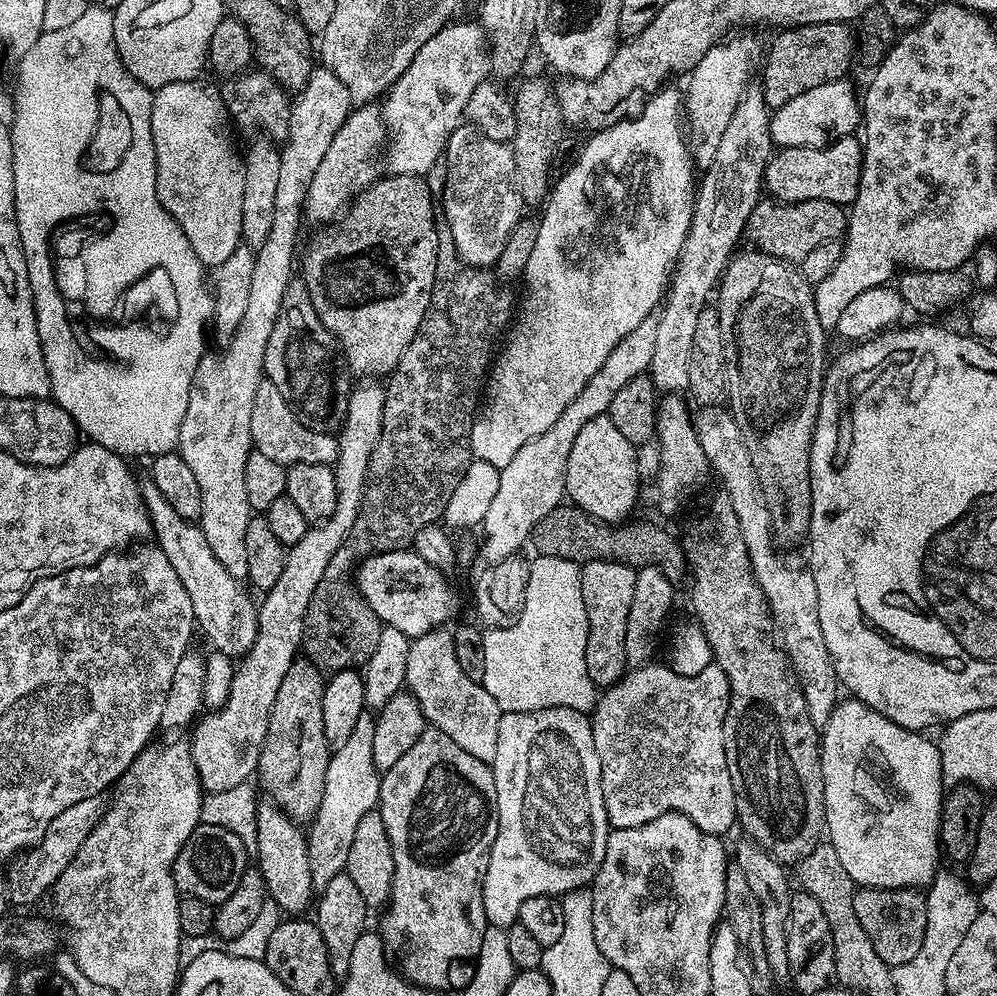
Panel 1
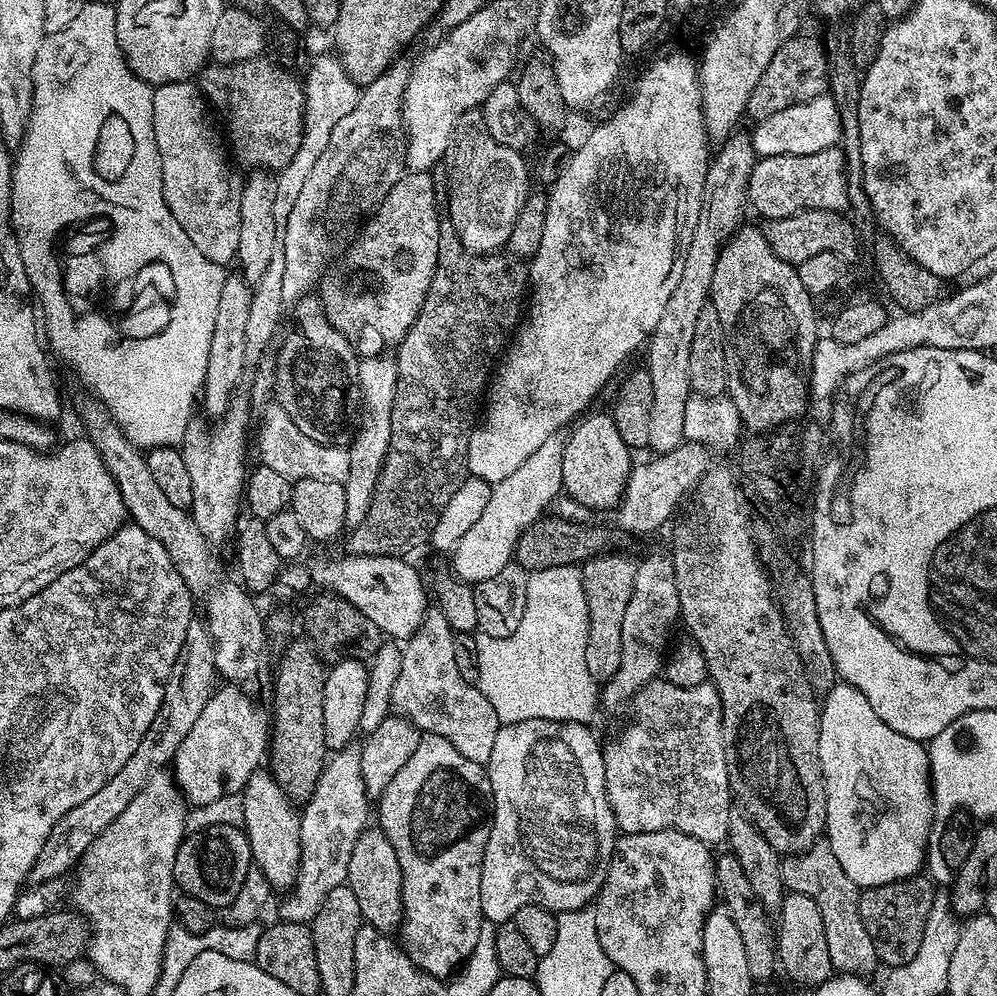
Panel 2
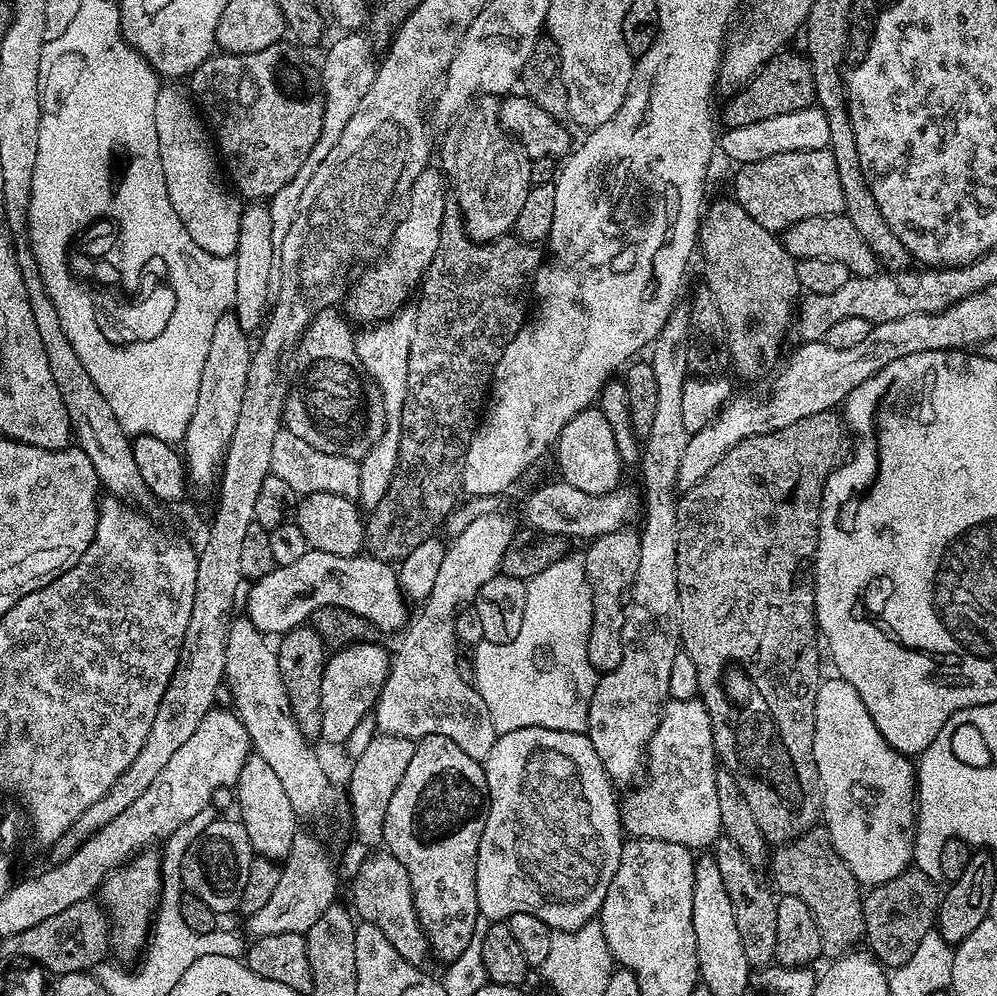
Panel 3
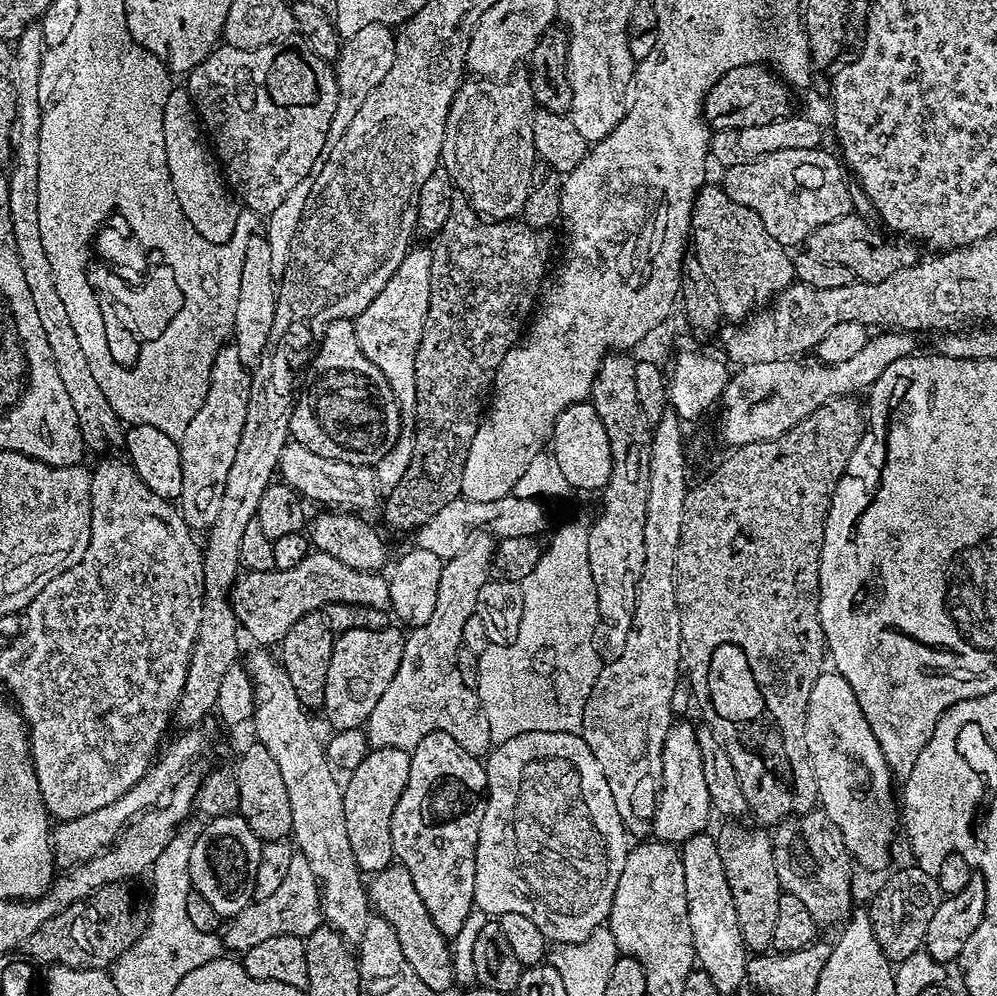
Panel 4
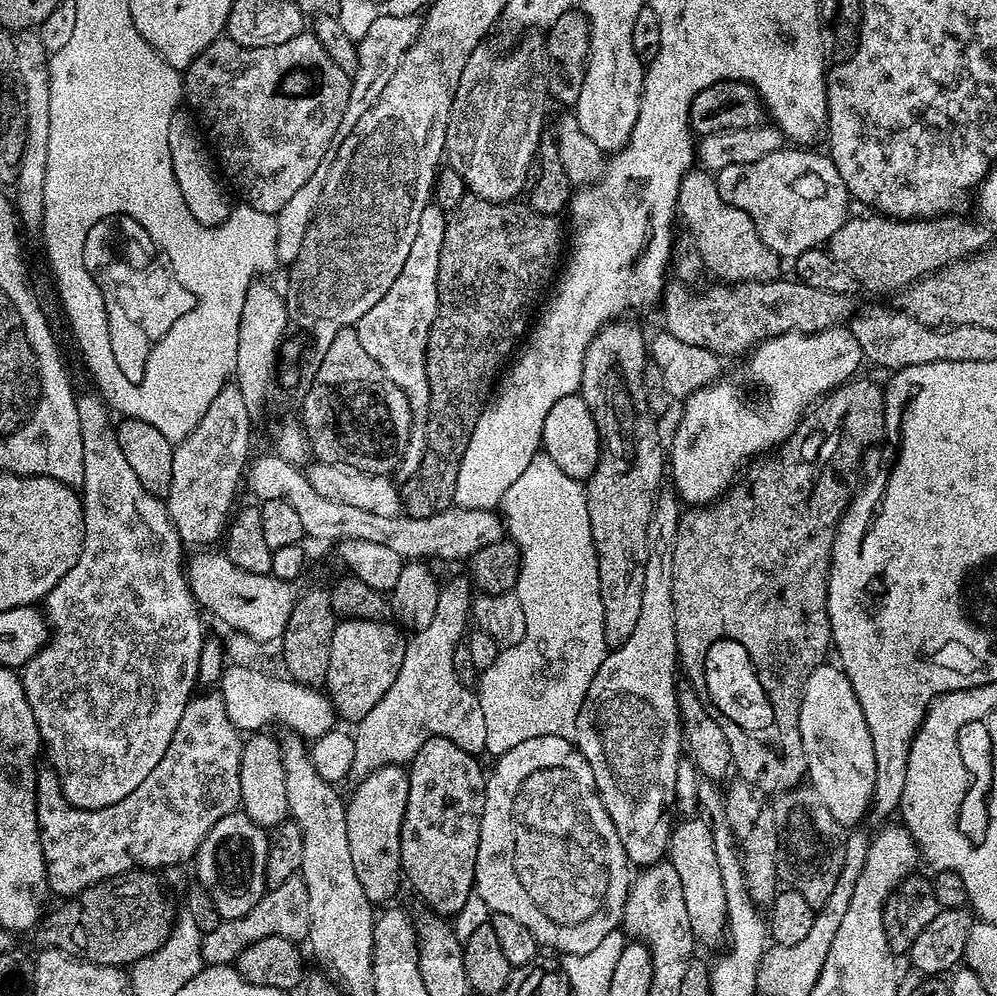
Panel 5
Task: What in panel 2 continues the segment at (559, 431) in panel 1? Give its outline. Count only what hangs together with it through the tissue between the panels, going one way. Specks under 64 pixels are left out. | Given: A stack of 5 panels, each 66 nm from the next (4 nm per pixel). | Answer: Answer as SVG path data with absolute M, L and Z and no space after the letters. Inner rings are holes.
M560 434L546 438L546 442L542 442L542 446L538 446L538 450L534 450L534 454L530 454L530 458L526 458L526 462L522 462L522 466L518 466L518 470L514 470L514 474L510 474L510 478L502 478L502 482L492 485L490 502L486 502L486 507L483 508L478 522L474 522L474 526L470 526L470 530L466 530L466 534L462 534L462 538L450 553L450 567L460 579L467 582L479 582L490 578L490 574L498 574L498 570L502 570L502 566L513 563L516 543L522 530L526 530L526 526L541 519L549 511L556 497L561 495L564 487L562 482L564 441L565 437Z

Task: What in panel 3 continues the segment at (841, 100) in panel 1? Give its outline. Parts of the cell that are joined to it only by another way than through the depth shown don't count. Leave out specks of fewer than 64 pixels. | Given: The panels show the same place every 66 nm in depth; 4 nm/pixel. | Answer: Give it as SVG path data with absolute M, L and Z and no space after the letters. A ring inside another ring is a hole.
M819 106L794 110L790 114L774 114L774 118L762 118L762 122L750 122L746 126L728 128L719 137L718 148L725 152L736 166L753 164L762 158L787 152L805 152L828 148L830 145L830 122Z

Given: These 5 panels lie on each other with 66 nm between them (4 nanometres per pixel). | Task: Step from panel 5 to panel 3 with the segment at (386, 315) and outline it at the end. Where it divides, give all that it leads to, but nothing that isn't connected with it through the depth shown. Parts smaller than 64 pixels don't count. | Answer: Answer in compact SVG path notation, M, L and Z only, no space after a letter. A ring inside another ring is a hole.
M404 306L395 314L365 328L368 329L356 337L358 358L362 358L362 366L371 383L377 384L382 390L389 421L398 422L404 413L404 404L408 401L408 359L410 342L414 342L416 333L416 312Z

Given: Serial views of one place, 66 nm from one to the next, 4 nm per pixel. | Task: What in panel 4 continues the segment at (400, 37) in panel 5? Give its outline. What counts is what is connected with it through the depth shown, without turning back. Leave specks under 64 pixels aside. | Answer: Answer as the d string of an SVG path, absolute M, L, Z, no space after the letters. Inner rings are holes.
M371 24L365 26L363 30L358 30L358 34L347 37L340 45L340 54L334 61L334 71L336 81L340 87L340 97L338 98L338 110L334 110L334 122L328 131L329 145L334 145L340 141L344 131L354 122L354 114L366 102L370 90L386 78L390 71L390 66L394 66L394 54L396 53L396 32L386 24Z

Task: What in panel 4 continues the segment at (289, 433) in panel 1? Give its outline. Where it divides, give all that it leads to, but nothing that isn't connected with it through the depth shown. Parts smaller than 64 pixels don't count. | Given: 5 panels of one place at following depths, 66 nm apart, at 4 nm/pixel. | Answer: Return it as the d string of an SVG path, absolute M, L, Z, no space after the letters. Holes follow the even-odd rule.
M293 440L282 448L277 468L283 483L291 486L303 499L320 502L322 506L345 508L356 512L366 512L376 502L379 503L380 487L376 481L375 471L369 465L338 462L323 458L320 454L306 449Z

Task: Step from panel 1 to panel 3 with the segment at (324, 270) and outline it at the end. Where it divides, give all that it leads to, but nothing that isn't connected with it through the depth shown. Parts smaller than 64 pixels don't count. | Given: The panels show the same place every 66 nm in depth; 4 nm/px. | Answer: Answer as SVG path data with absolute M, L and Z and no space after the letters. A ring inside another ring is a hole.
M435 167L424 168L422 174L418 174L418 178L414 178L414 182L408 188L406 193L408 213L405 214L404 221L394 228L394 235L383 253L384 261L382 256L379 263L375 265L377 268L369 276L362 277L360 285L353 292L351 289L347 293L346 305L348 304L349 312L347 315L353 321L379 322L393 315L407 301L404 299L412 291L415 293L418 285L423 281L424 271L430 266L438 250L446 199L446 193L444 193L446 177L439 167Z

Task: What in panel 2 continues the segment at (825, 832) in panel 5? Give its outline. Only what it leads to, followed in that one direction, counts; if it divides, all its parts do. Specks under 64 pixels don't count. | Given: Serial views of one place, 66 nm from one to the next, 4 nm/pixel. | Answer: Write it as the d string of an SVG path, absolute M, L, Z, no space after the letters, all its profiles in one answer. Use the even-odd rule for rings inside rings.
M817 842L804 852L788 854L781 859L782 882L788 892L806 894L806 898L814 898L818 902L818 911L822 913L822 926L826 926L826 946L830 949L830 962L833 969L840 974L869 974L878 968L874 942L870 942L870 933L866 931L866 922L862 922L860 913L861 889L847 876L846 870L834 858L834 850L830 850L827 843Z

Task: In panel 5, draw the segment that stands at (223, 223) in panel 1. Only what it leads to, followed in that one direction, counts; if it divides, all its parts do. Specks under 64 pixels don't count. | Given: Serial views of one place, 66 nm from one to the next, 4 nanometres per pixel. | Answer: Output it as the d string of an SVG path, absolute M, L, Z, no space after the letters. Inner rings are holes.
M177 110L172 116L168 127L168 145L170 146L170 162L174 166L174 178L178 182L178 190L182 194L190 214L194 214L196 221L208 228L221 224L230 211L229 193L218 175L213 153L210 151L205 137L198 131L193 117L187 111Z

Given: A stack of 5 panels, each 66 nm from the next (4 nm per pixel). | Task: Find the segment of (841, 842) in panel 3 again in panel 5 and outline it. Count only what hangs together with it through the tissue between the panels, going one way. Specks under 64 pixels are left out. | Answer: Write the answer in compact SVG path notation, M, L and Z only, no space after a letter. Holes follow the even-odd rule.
M831 662L821 664L814 670L814 674L810 674L806 682L804 696L800 700L800 733L808 763L807 779L810 784L812 780L812 788L816 791L815 799L824 804L826 810L830 810L830 814L834 814L839 824L856 826L864 815L869 815L873 807L873 797L876 794L874 742L870 738L870 730L866 726L862 706L858 706L854 686L850 686L848 675L835 663L832 664Z

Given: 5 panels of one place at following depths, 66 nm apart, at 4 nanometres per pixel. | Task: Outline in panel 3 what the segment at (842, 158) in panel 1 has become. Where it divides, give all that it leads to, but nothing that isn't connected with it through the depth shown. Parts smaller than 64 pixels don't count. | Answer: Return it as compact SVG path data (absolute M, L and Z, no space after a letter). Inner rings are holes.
M828 148L787 152L762 158L753 164L743 165L736 176L737 204L766 230L783 234L794 222L819 216L838 216L844 210L842 182L838 182L838 166Z

